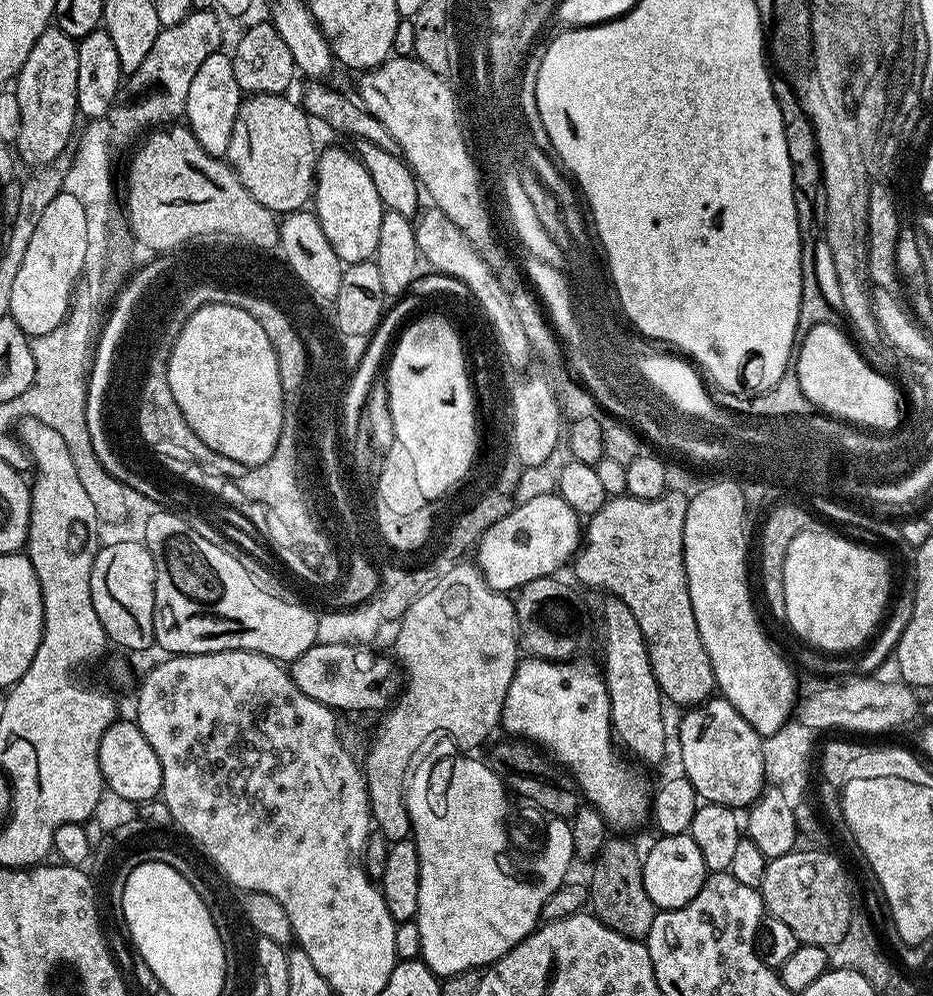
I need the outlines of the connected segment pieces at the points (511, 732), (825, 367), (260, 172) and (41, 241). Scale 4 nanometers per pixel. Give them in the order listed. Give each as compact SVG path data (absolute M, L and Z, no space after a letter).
M524 658L516 665L516 673L510 682L510 690L506 690L506 702L502 706L502 714L500 715L499 727L505 728L507 735L512 738L519 738L525 742L531 742L533 745L539 746L556 764L563 766L576 782L579 795L583 797L587 803L600 812L601 818L607 824L609 829L614 828L636 828L643 820L646 820L650 814L650 784L640 777L640 772L636 768L631 768L622 757L616 753L617 745L614 743L614 733L612 731L612 719L610 718L610 694L608 687L604 681L603 671L599 667L596 668L592 664L587 664L581 658L573 659L571 662L561 662L559 660L538 660L535 658Z
M829 322L827 324L816 325L804 338L802 346L800 348L798 360L797 360L797 378L799 380L800 388L805 395L806 399L813 405L815 409L818 409L821 413L828 415L836 420L841 420L846 422L854 422L862 426L868 426L870 428L884 428L886 432L895 431L903 421L902 412L900 410L900 396L902 400L902 394L900 394L897 388L886 378L888 377L885 373L879 372L878 374L863 358L863 356L858 352L857 348L852 344L851 340L838 328L835 327L836 324Z
M248 94L241 99L226 163L246 190L266 210L277 214L299 212L313 199L318 147L312 141L313 121L296 100L281 94Z
M60 192L42 213L42 218L38 221L29 244L26 245L26 254L22 254L22 266L18 266L14 286L10 286L8 315L14 318L14 322L18 322L18 326L30 338L50 334L50 330L54 330L68 317L74 303L74 293L77 291L76 279L79 281L84 271L86 246L86 215L82 203L68 192Z

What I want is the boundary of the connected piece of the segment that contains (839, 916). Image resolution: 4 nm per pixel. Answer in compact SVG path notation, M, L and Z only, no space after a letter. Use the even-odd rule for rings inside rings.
M793 850L768 861L759 886L760 896L764 899L767 915L782 918L801 944L830 950L842 942L842 934L846 934L854 911L848 872L832 850L800 851Z

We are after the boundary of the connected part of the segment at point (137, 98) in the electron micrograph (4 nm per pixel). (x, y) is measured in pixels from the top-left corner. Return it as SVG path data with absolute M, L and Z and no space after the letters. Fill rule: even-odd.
M191 11L182 22L169 28L161 28L158 38L154 38L154 47L142 66L127 77L122 88L122 100L108 111L110 122L111 145L126 144L147 130L155 130L161 126L171 125L184 116L186 98L190 94L190 82L194 82L194 74L202 67L202 62L210 58L210 54L221 51L221 40L224 28L215 16L215 11Z

